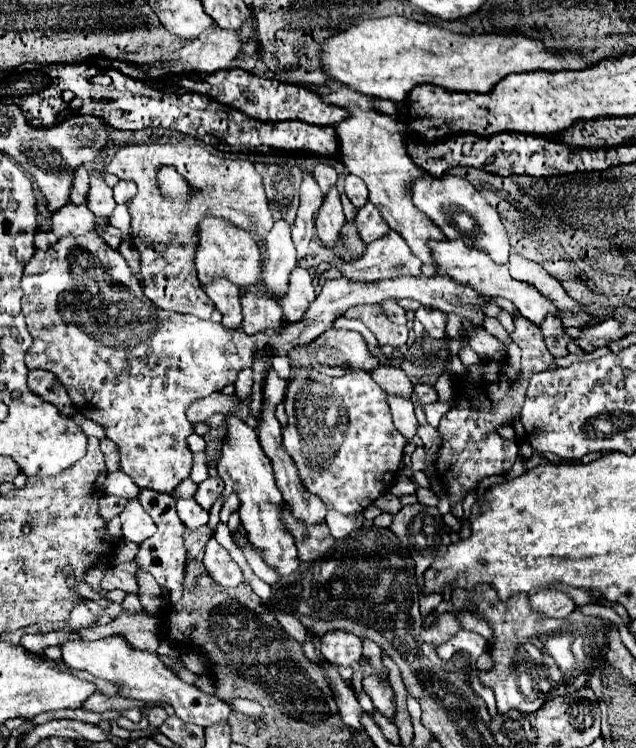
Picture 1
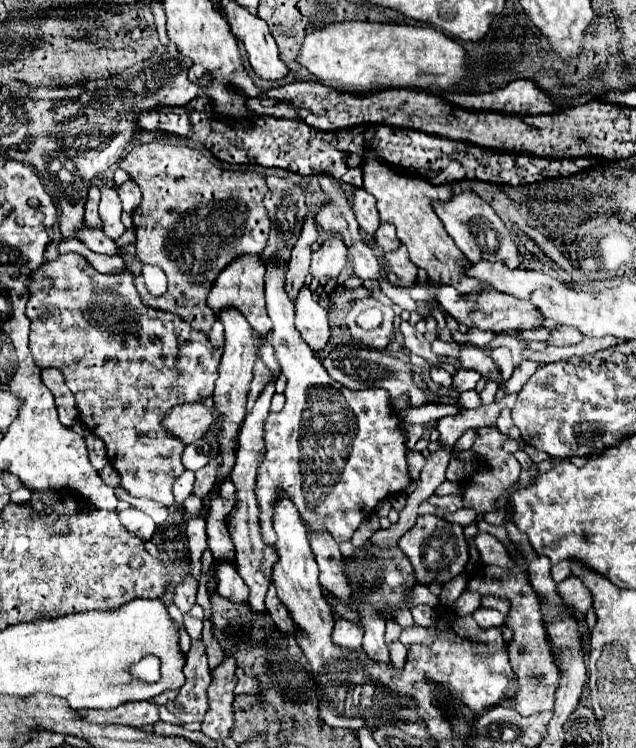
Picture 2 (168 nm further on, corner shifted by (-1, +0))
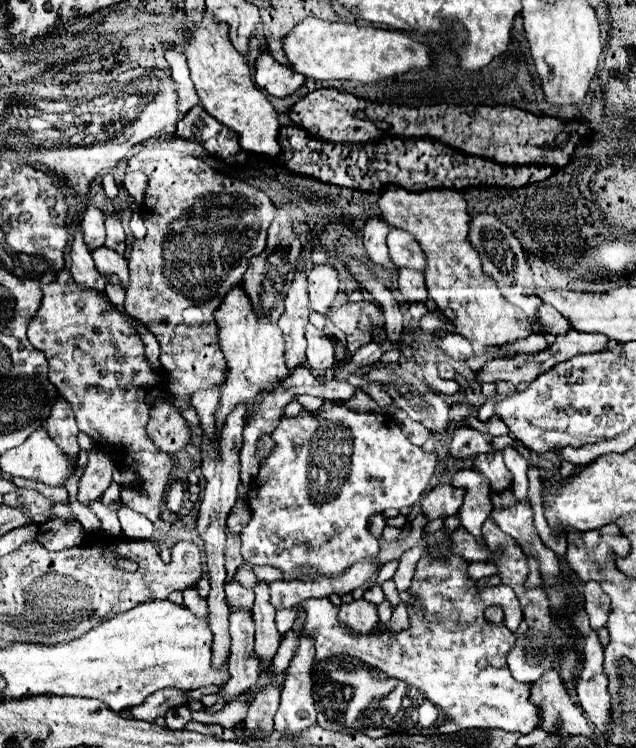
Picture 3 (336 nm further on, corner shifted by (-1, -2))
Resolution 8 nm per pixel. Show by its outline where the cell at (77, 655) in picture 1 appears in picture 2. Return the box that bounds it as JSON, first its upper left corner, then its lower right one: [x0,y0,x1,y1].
[133,656,161,682]

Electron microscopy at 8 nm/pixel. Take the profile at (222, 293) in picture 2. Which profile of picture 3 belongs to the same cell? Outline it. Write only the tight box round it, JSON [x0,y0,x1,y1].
[215,284,287,428]

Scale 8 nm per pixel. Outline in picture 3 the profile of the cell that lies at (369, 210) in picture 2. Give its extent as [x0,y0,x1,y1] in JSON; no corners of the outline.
[363,216,397,270]

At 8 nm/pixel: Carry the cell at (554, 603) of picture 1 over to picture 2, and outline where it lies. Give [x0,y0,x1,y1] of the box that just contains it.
[557,576,593,614]

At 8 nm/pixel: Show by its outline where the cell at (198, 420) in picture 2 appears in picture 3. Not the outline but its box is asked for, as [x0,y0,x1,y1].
[147,400,191,454]

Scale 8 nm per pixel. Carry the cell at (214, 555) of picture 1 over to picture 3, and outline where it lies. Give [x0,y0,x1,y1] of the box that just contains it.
[221,608,259,702]

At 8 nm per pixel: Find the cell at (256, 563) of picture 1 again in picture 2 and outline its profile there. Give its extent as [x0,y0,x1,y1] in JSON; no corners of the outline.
[265,585,297,634]

